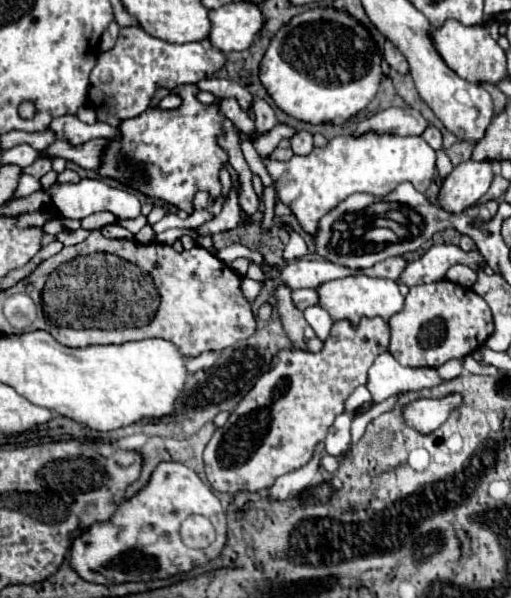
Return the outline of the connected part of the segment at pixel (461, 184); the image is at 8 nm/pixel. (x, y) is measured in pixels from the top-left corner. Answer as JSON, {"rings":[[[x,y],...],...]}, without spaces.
{"rings":[[[466,161],[442,179],[438,193],[438,207],[448,213],[462,213],[488,191],[494,177],[492,163]]]}

